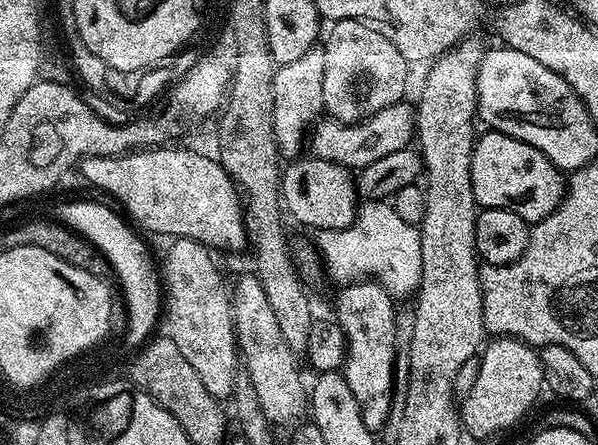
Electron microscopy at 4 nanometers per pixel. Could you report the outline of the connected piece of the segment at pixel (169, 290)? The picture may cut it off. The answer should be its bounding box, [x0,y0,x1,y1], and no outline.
[159,238,239,401]

